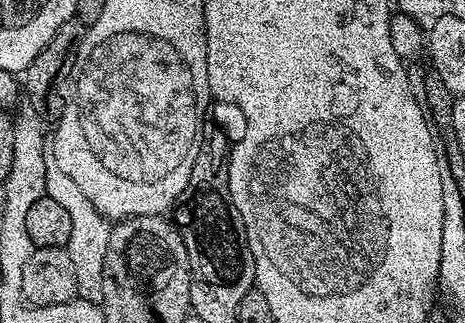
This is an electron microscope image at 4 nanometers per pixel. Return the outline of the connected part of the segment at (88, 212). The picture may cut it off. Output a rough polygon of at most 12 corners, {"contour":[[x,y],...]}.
{"contour":[[44,145],[46,195],[72,220],[65,245],[82,301],[101,304],[109,224]]}

